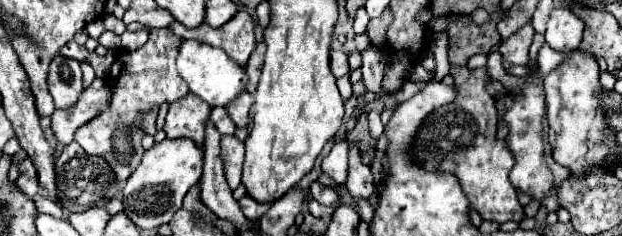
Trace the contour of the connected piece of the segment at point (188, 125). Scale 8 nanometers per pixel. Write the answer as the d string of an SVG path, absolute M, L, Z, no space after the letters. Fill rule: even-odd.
M188 93L184 99L170 105L166 115L166 137L192 139L200 149L204 149L204 125L210 115L210 105L202 103L194 93Z

